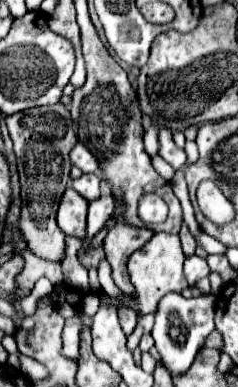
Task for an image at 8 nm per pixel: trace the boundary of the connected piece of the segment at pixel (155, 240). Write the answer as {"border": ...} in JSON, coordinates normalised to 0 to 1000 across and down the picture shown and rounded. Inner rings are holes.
{"border":[[[647,602],[639,618],[580,643],[571,654],[555,654],[555,664],[538,669],[538,705],[546,705],[546,726],[563,736],[563,762],[521,762],[513,773],[462,773],[462,783],[496,798],[504,788],[546,793],[555,804],[571,804],[580,814],[622,814],[655,804],[664,778],[714,757],[739,752],[756,757],[765,747],[790,742],[773,711],[765,711],[765,685],[773,685],[773,654],[748,623],[748,607],[731,602]]]}

